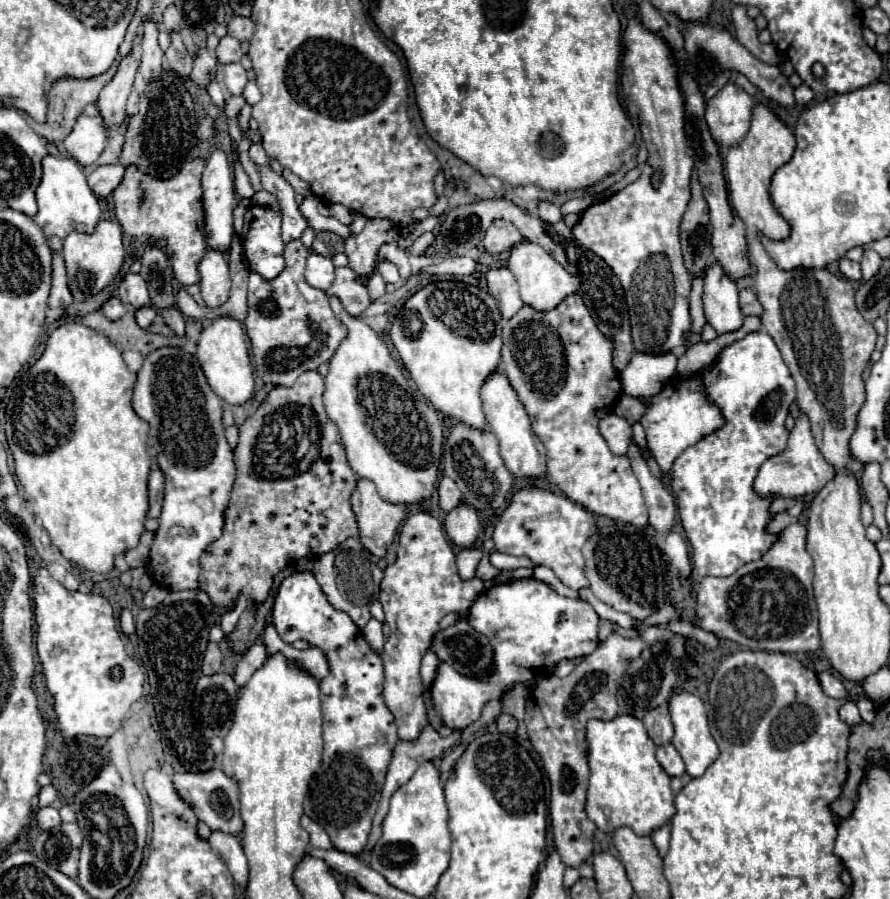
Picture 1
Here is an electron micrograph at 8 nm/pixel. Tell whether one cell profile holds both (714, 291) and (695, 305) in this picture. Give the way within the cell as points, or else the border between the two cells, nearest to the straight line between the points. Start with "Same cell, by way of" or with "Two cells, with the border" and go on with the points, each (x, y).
Two cells, with the border (704, 277), (704, 292), (702, 301), (704, 304), (704, 315), (706, 318), (706, 322)

